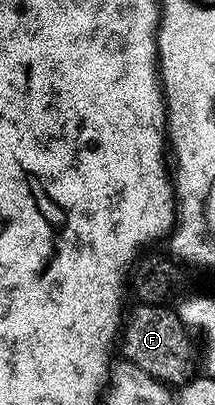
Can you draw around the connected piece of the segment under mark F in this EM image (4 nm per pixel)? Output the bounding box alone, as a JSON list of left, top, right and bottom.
[121,305,196,385]

